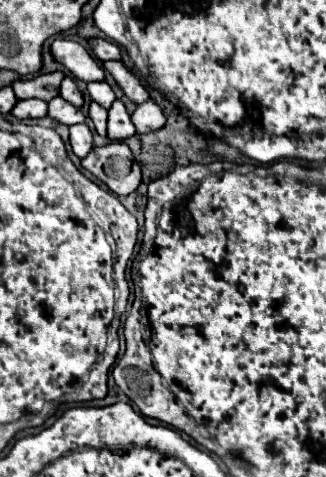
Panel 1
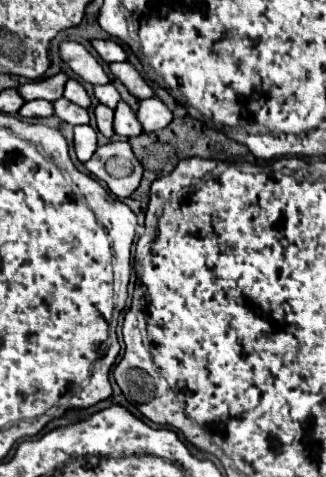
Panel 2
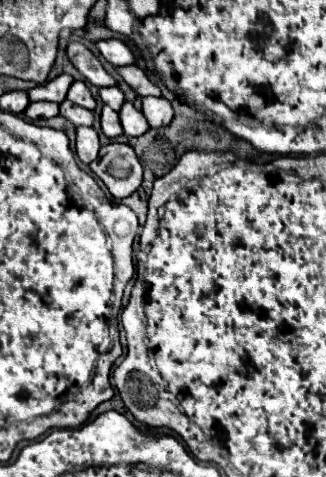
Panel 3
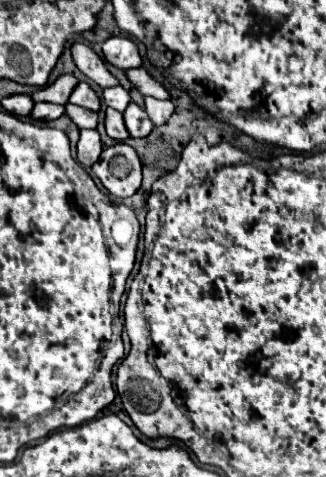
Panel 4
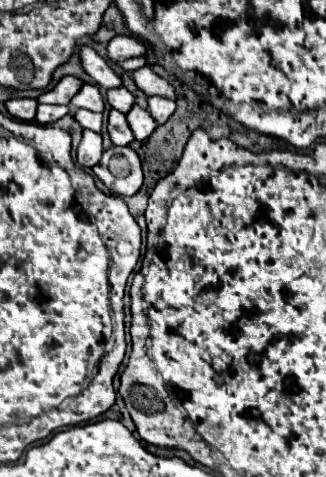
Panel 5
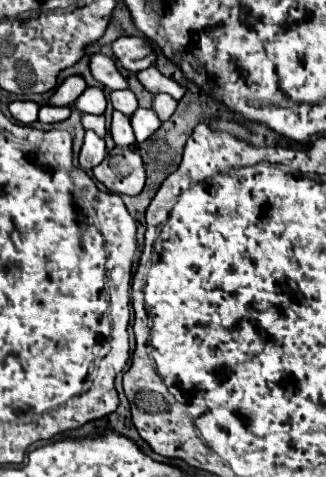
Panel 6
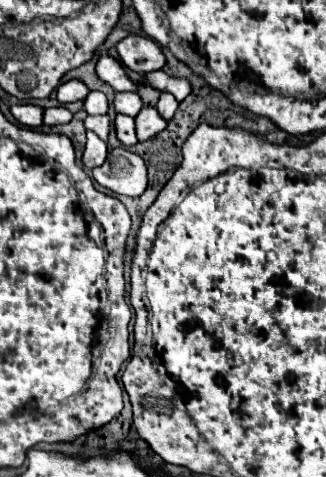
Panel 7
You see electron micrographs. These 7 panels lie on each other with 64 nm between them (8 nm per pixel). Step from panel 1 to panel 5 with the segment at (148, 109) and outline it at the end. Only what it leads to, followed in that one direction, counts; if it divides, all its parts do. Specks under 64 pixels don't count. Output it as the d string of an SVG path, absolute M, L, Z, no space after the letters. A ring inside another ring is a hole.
M152 96L152 98L148 98L148 110L152 112L152 116L158 124L164 124L174 114L176 102L168 100L164 96Z

